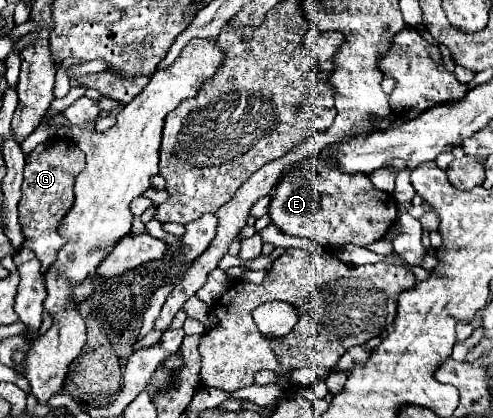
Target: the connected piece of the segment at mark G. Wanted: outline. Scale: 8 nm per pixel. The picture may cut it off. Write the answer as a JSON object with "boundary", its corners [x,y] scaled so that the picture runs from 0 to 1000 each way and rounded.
{"boundary":[[[103,328],[89,337],[55,376],[51,385],[51,428],[47,428],[47,471],[39,476],[39,538],[51,562],[51,591],[71,605],[83,624],[83,653],[91,658],[95,644],[112,629],[120,596],[128,591],[128,567],[116,557],[116,538],[144,500],[152,481],[148,443],[160,409],[172,404],[172,376],[156,347],[128,330]]]}

